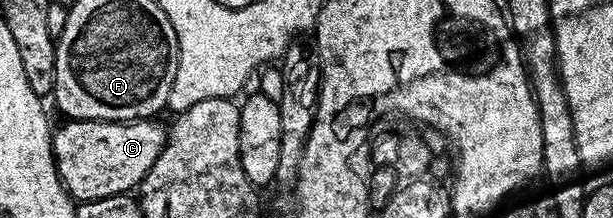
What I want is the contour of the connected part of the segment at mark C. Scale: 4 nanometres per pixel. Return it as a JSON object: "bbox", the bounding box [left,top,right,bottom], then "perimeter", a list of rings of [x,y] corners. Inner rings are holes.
{"bbox":[53,119,168,202],"perimeter":[[[158,119],[140,121],[67,120],[53,130],[54,166],[75,202],[95,201],[137,190],[156,161],[168,132]]]}

